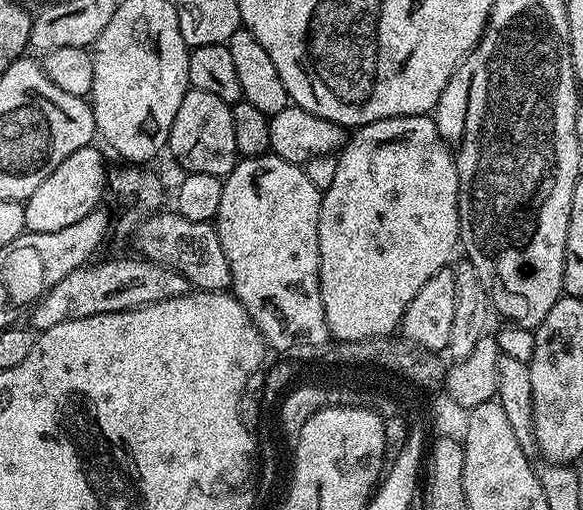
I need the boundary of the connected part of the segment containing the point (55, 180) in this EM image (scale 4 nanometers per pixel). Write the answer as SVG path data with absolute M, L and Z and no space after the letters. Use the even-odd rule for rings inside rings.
M95 147L81 151L73 151L33 195L29 195L24 204L24 223L26 232L44 233L45 231L61 231L61 227L69 227L69 223L77 223L77 219L85 219L100 204L103 189L109 185L109 165L103 162L101 154Z

